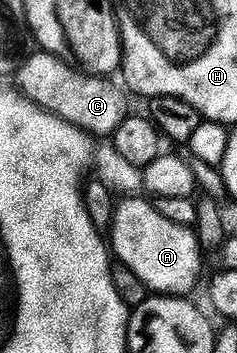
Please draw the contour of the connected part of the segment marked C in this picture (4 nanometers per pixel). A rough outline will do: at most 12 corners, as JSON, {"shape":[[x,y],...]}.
{"shape":[[55,53],[18,68],[23,98],[109,138],[127,94]]}

